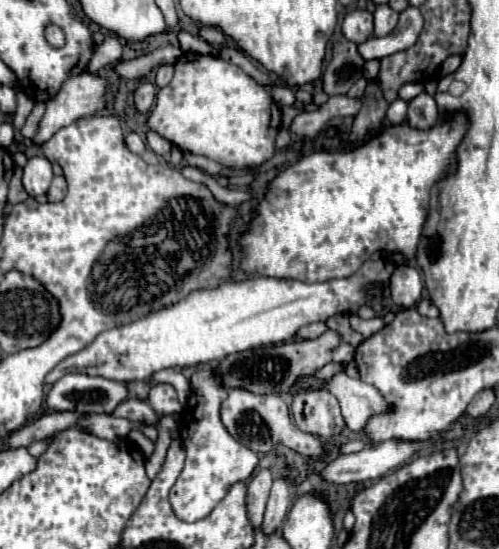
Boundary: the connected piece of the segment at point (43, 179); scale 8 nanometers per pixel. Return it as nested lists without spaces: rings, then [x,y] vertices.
[[[45,156],[29,158],[27,166],[23,168],[23,186],[29,196],[43,196],[53,180],[51,162]]]

